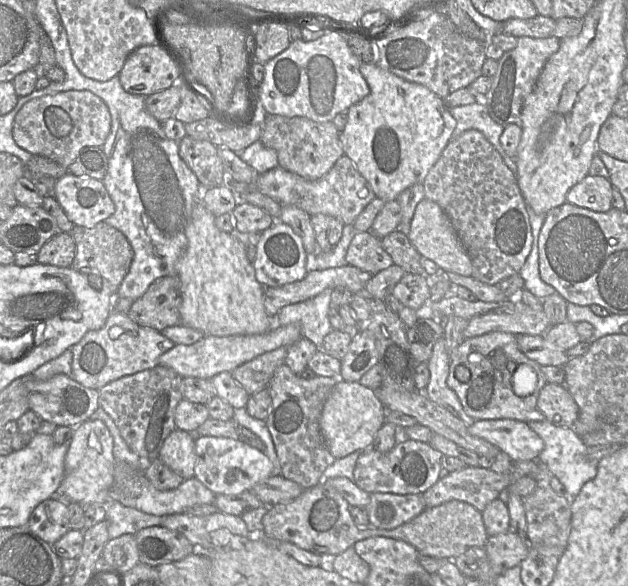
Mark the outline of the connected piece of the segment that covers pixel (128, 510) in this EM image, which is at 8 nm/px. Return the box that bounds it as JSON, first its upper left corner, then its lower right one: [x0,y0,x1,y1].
[103,500,162,539]

